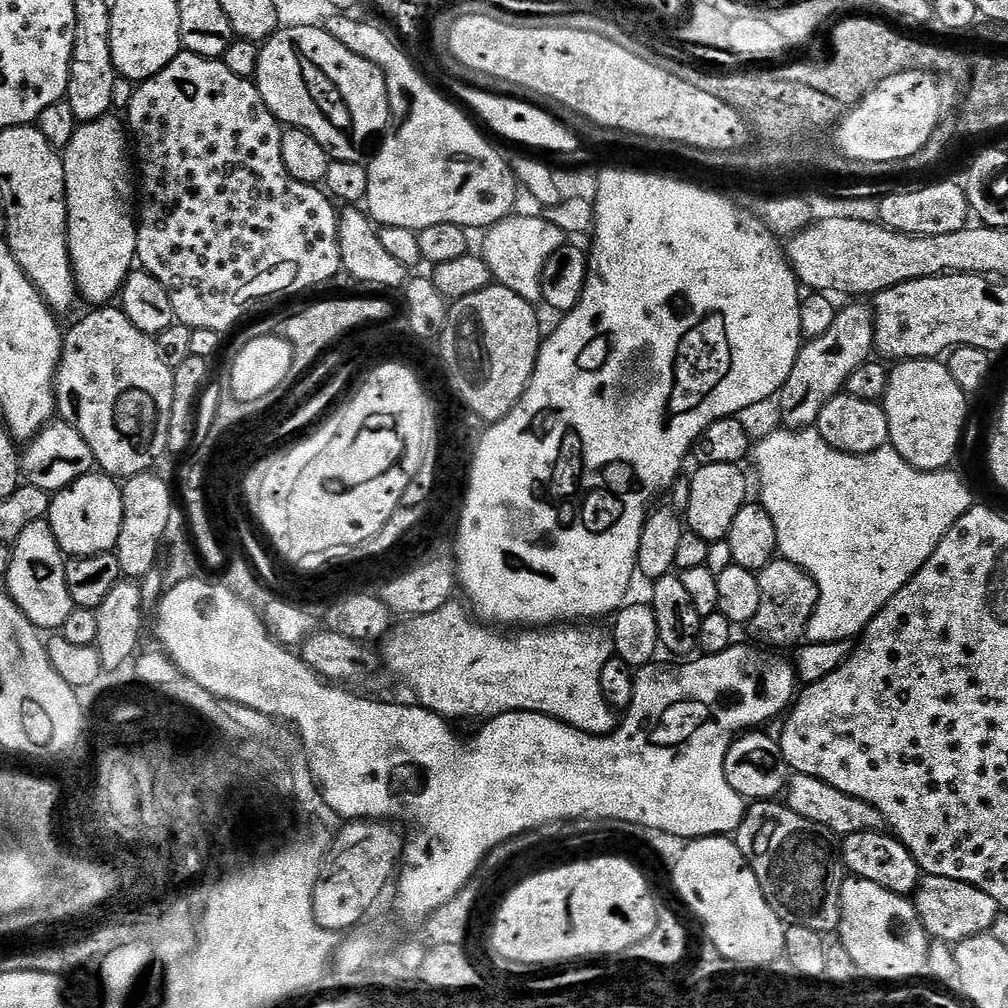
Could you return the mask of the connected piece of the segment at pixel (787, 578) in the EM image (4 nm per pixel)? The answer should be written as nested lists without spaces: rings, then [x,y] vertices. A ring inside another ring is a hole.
[[[774,558],[758,574],[758,594],[758,611],[746,626],[746,632],[753,636],[751,639],[757,645],[767,646],[772,650],[791,649],[799,645],[805,639],[808,623],[818,602],[818,586],[812,575],[794,562]]]

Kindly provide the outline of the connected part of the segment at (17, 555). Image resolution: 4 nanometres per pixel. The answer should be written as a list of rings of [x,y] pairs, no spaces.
[[[47,519],[35,520],[18,534],[18,542],[12,551],[6,577],[6,591],[12,601],[30,618],[30,622],[41,630],[63,629],[66,618],[70,618],[74,607],[70,590],[66,586],[66,557],[50,530]]]

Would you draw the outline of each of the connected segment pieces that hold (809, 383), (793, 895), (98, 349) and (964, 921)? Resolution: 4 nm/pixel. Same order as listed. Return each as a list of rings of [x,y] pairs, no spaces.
[[[864,302],[845,304],[848,305],[845,308],[843,305],[837,311],[834,326],[830,326],[830,330],[826,330],[826,334],[822,334],[822,338],[814,338],[801,347],[798,358],[794,362],[794,370],[790,370],[790,378],[786,378],[786,382],[779,390],[780,416],[784,419],[783,423],[793,430],[813,427],[822,406],[826,406],[826,402],[831,396],[841,395],[845,391],[850,374],[854,374],[854,370],[858,370],[858,366],[865,364],[873,355],[876,346],[876,317],[873,309],[869,305],[867,308],[864,305],[867,303]]]
[[[761,800],[747,805],[744,820],[734,833],[738,850],[746,858],[750,870],[758,878],[758,886],[762,886],[762,894],[766,902],[770,902],[770,910],[778,914],[785,925],[806,926],[821,934],[835,933],[840,927],[840,886],[846,876],[844,861],[840,859],[839,847],[834,846],[834,837],[822,826],[810,822],[810,818],[802,818],[802,814],[794,814],[787,803]]]
[[[96,306],[91,309],[89,316],[84,316],[72,329],[63,333],[64,348],[60,352],[60,365],[56,368],[56,412],[63,423],[74,426],[82,438],[86,438],[86,446],[90,446],[90,454],[95,467],[105,476],[113,478],[127,478],[134,475],[151,473],[159,462],[160,455],[168,452],[168,431],[170,430],[170,406],[174,402],[174,370],[162,362],[162,357],[158,355],[158,346],[155,339],[146,335],[126,314],[116,306]]]
[[[924,876],[914,893],[916,913],[933,941],[955,946],[971,936],[991,933],[994,922],[1002,910],[986,890],[978,890],[966,882],[954,878]]]

